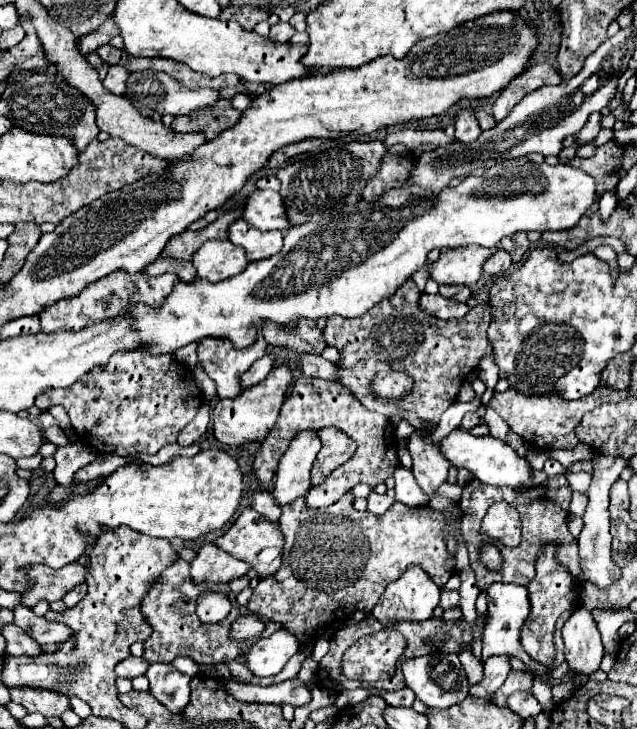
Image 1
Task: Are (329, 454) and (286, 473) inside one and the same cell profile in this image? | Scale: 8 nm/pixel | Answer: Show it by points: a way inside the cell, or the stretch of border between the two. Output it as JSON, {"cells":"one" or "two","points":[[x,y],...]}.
{"cells":"two","points":[[310,489],[312,465],[314,464],[314,461],[316,460],[316,457],[318,456],[320,449],[322,448],[322,442],[320,441],[318,430]]}

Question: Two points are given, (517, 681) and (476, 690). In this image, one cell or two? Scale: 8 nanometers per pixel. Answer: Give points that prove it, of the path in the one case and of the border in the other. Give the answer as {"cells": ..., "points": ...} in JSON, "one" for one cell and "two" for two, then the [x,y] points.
{"cells":"two","points":[[492,699],[494,693],[497,693],[497,690],[504,684],[504,681],[506,681],[506,679],[509,677],[510,671],[512,671],[512,669]]}

